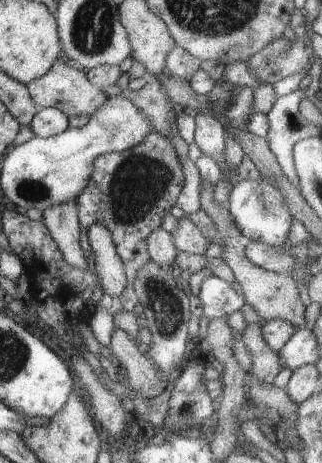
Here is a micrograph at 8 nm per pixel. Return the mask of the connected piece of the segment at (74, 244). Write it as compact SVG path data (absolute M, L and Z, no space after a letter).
M67 201L61 205L53 205L43 211L43 224L51 233L52 240L59 245L63 260L71 268L83 271L87 269L86 255L80 245L80 224L77 215L77 203Z

